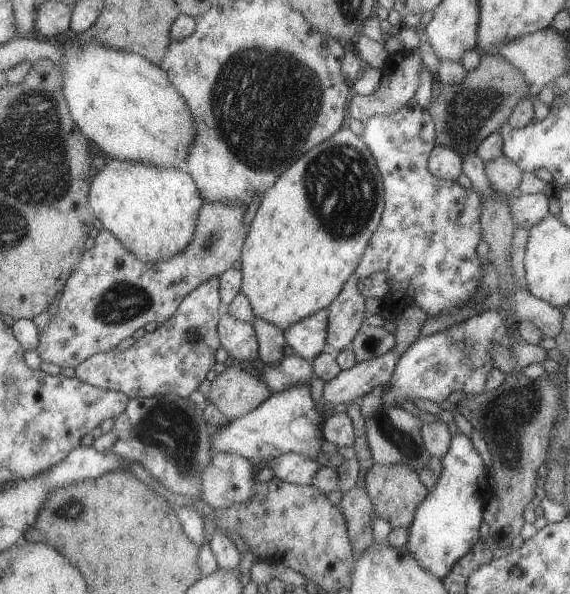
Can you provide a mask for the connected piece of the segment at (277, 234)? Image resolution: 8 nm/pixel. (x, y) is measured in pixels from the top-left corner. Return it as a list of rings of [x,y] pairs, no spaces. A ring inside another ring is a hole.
[[[341,127],[324,143],[312,147],[306,155],[283,171],[266,195],[261,197],[260,207],[248,229],[241,251],[241,291],[249,299],[255,317],[285,332],[301,319],[327,309],[340,295],[348,278],[355,273],[365,247],[379,226],[385,206],[384,192],[385,185],[370,148],[362,137],[346,127]],[[354,173],[360,177],[352,179]]]

